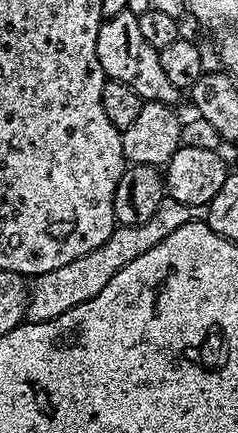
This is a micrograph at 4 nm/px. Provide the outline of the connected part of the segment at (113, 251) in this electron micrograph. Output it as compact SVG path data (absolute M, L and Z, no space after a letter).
M165 201L160 205L159 212L145 225L116 226L111 240L105 245L93 249L93 253L89 253L69 265L61 265L61 269L45 273L34 280L33 290L29 295L26 318L32 323L44 323L46 319L61 317L61 313L65 313L85 301L97 298L101 289L105 289L105 285L109 285L112 277L121 269L125 269L125 265L129 265L129 261L137 261L137 257L141 257L141 253L149 253L149 249L153 249L153 245L165 241L165 237L169 237L169 233L174 233L176 229L181 229L181 225L203 221L206 218L206 207L190 207Z

